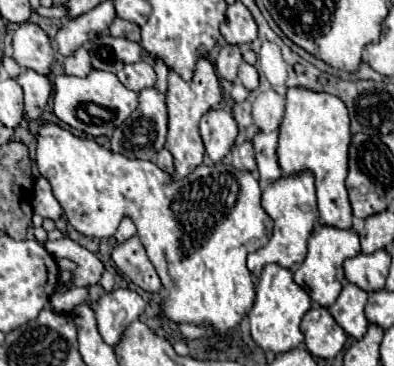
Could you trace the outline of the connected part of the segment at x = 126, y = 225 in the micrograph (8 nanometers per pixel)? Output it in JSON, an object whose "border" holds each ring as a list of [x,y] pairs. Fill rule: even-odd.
{"border":[[[123,219],[121,225],[119,225],[119,229],[117,229],[117,233],[115,233],[115,239],[117,239],[119,243],[125,243],[125,241],[131,239],[135,233],[137,233],[135,223],[133,223],[131,219]]]}

